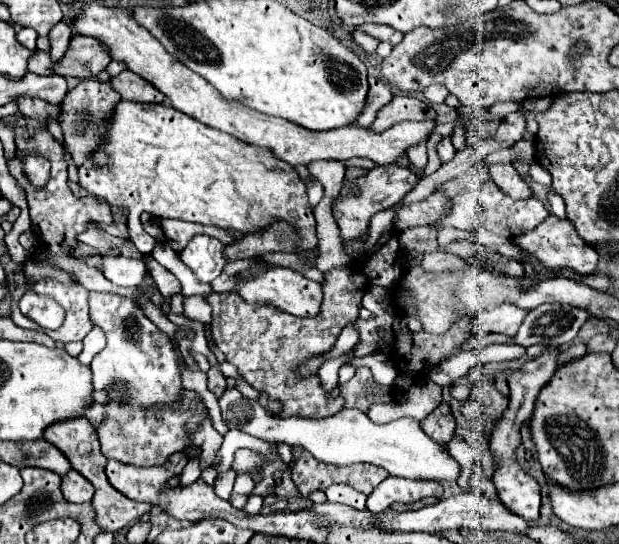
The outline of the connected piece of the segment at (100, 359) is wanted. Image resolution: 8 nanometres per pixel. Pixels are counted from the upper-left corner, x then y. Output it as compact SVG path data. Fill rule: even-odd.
M89 292L89 316L107 336L107 346L91 362L95 390L109 388L115 380L121 380L127 384L133 406L141 408L171 404L179 398L183 386L171 338L143 314L137 302L111 292Z

